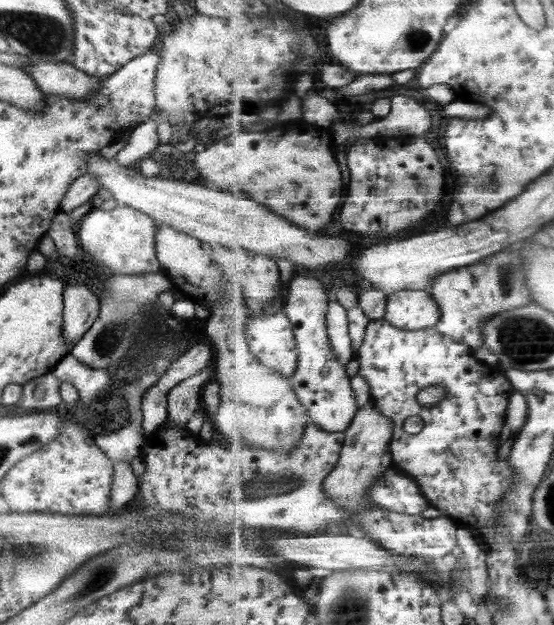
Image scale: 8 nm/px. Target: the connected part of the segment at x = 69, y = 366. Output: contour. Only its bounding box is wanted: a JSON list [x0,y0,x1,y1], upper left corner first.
[52,354,111,406]

